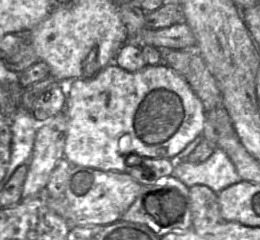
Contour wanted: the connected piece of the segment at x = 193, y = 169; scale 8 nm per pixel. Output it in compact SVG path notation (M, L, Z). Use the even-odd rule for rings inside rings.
M219 147L204 162L191 163L186 160L175 162L172 175L188 188L205 185L216 194L241 181L234 164Z

